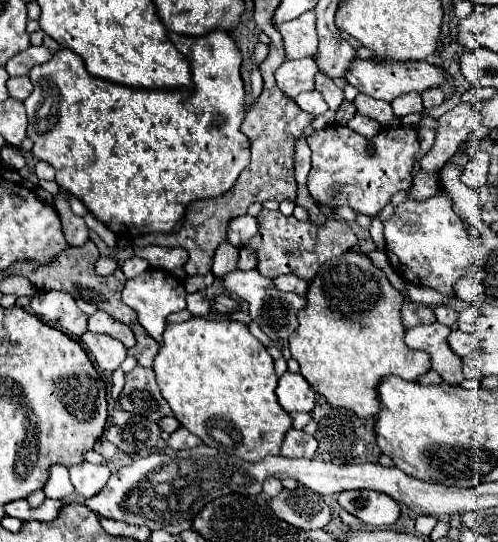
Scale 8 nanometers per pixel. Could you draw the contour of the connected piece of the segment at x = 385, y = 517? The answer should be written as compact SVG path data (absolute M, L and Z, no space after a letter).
M374 490L340 492L338 502L368 526L392 526L400 518L400 504L388 494Z

